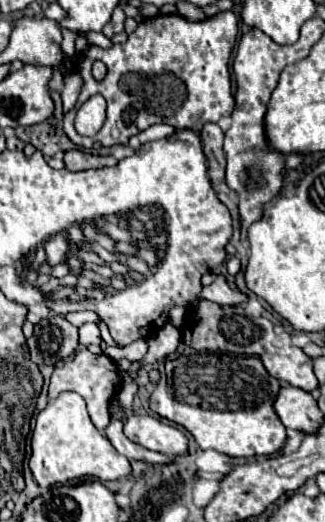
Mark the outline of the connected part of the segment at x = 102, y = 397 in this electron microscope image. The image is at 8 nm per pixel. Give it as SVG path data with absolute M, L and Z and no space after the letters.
M88 349L84 351L78 351L70 361L66 361L62 367L56 367L54 373L52 373L52 381L50 381L50 389L48 389L48 399L56 399L60 393L64 391L74 391L78 395L82 395L82 399L86 401L86 407L88 407L88 413L90 413L90 419L92 423L104 431L104 427L108 425L110 421L110 413L108 413L108 401L110 397L116 395L118 391L118 373L116 373L116 367L114 367L114 361L108 359L106 355L94 355L90 353Z

